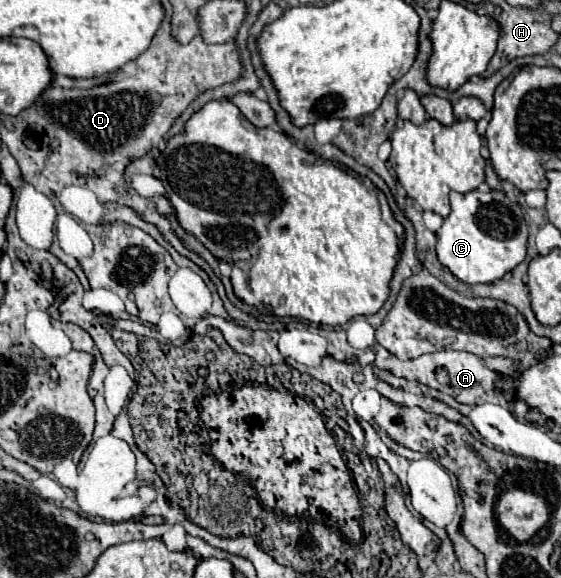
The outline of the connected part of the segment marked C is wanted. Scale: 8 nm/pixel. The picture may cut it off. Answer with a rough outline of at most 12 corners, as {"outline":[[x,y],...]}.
{"outline":[[450,191],[438,261],[492,283],[526,257],[528,225],[502,191]]}

